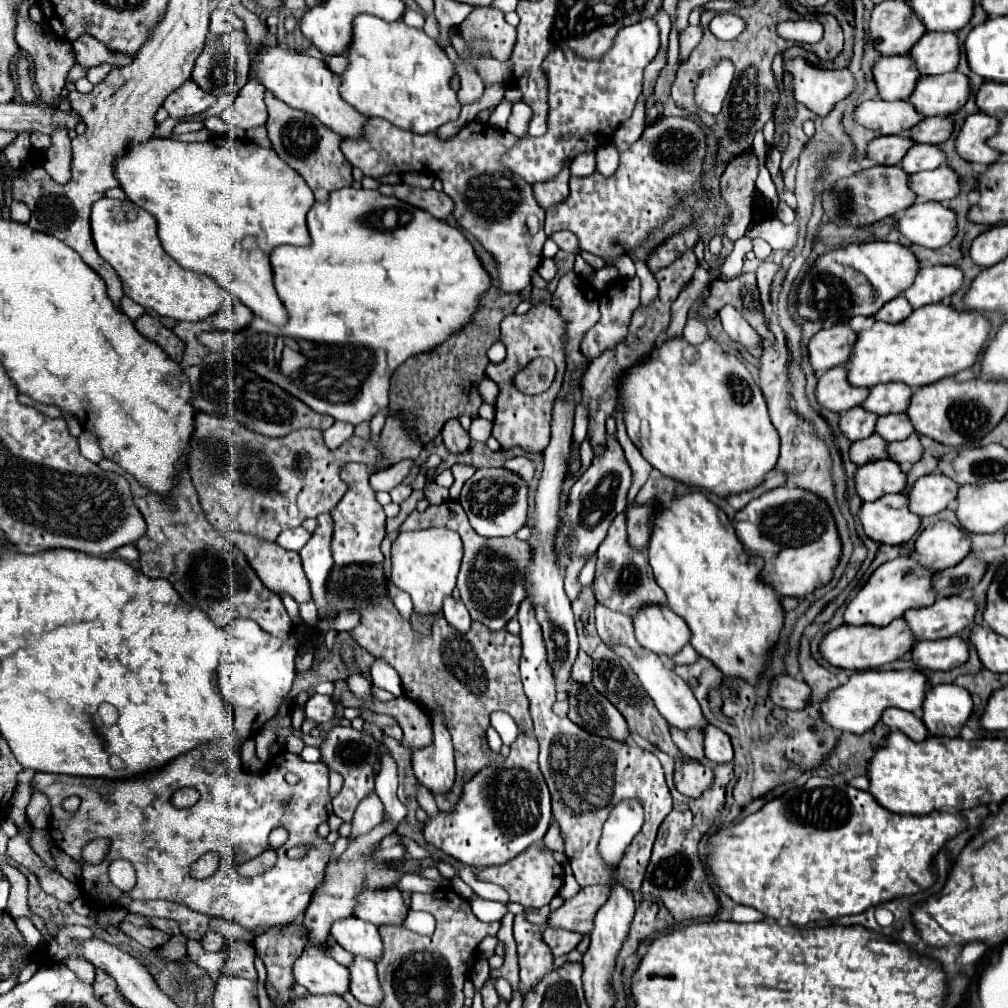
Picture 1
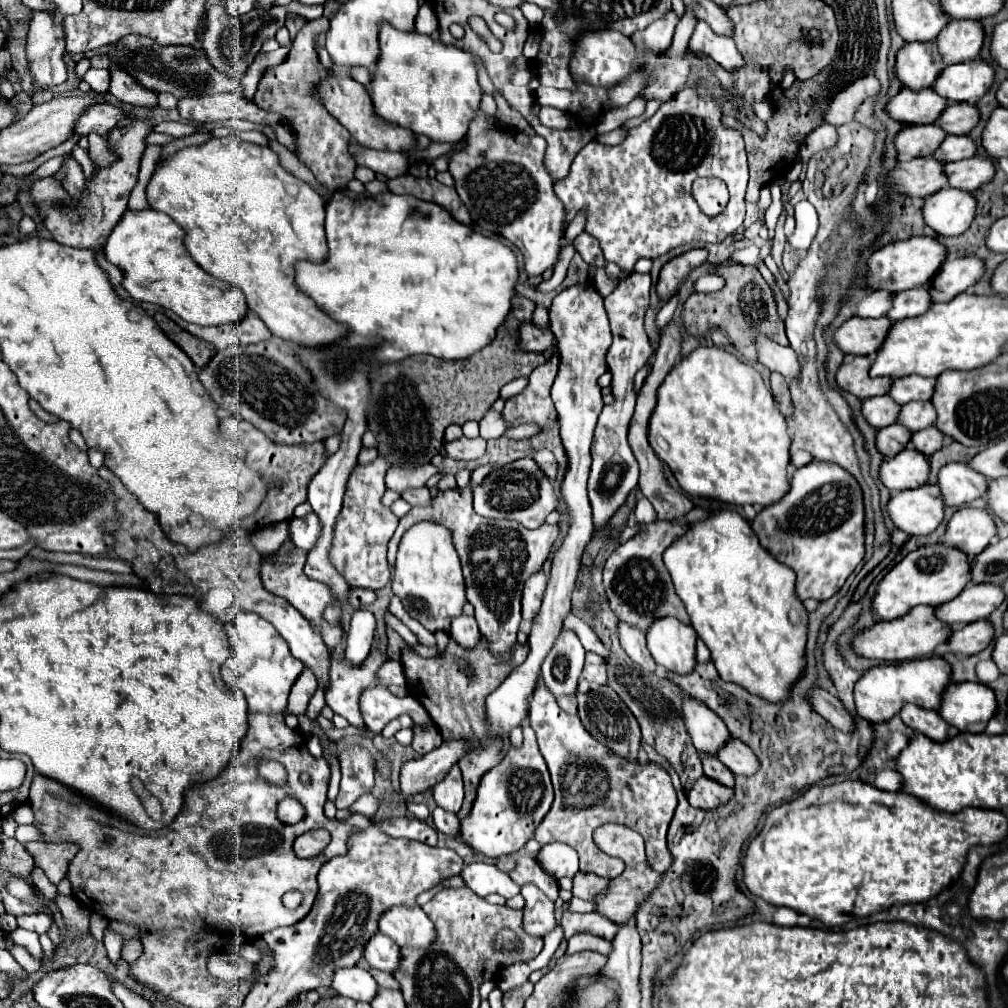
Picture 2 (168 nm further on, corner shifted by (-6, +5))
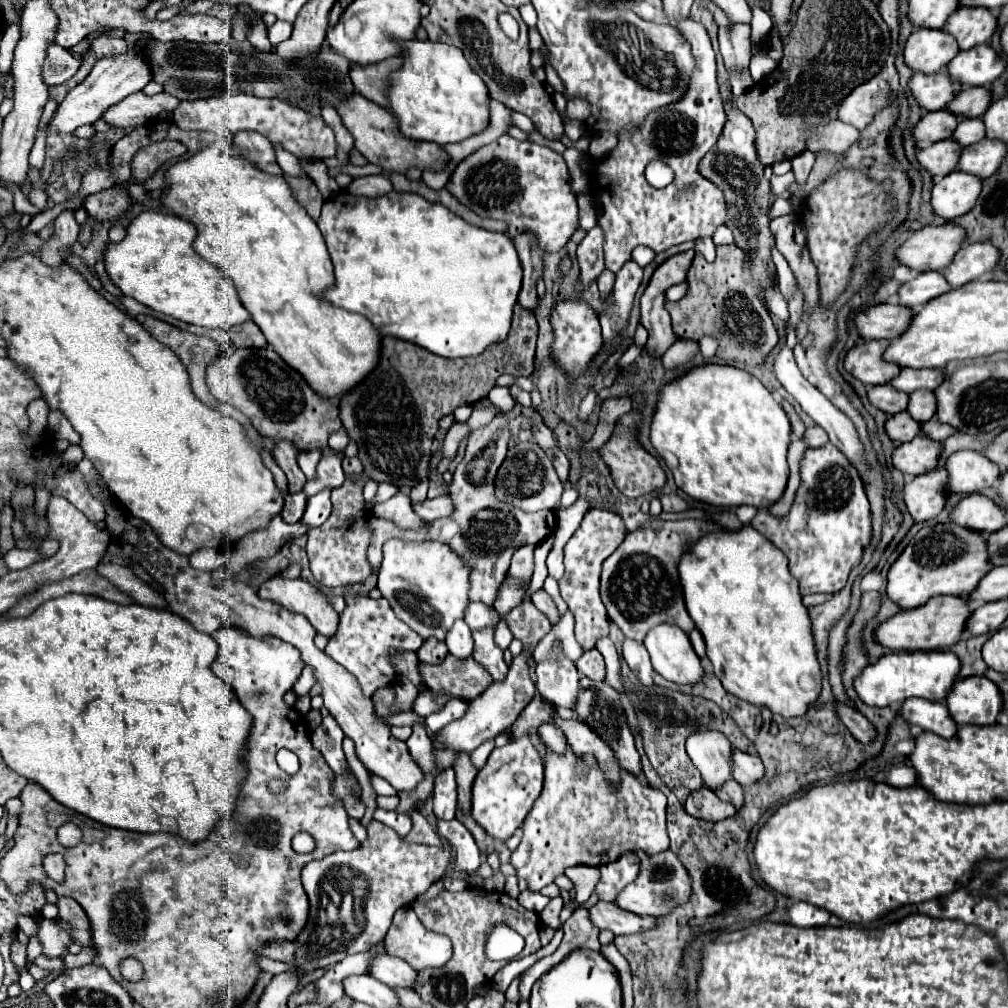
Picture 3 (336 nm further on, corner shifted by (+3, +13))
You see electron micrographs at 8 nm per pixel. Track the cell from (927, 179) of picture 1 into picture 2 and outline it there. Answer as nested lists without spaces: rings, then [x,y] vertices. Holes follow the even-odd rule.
[[[973,156],[967,160],[957,160],[957,162],[945,164],[945,174],[949,176],[951,188],[975,192],[993,180],[995,164],[991,158]]]

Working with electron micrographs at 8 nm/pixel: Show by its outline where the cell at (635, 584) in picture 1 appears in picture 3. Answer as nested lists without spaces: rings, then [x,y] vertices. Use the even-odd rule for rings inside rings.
[[[698,518],[666,522],[656,520],[642,530],[626,534],[624,542],[604,560],[600,578],[602,602],[608,610],[610,620],[620,626],[626,638],[636,638],[642,642],[644,634],[662,622],[676,624],[684,632],[690,632],[694,628],[694,622],[684,606],[680,580],[676,576],[676,562],[694,540],[714,530],[720,530],[720,526]]]

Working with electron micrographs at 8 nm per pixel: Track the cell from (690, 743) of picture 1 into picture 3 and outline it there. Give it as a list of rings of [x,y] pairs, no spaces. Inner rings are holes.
[[[730,778],[730,782],[726,780],[726,782],[722,784],[722,788],[716,788],[716,794],[718,794],[720,798],[736,804],[736,808],[742,806],[742,798],[744,798],[744,796],[742,796],[742,786],[740,786],[734,778]]]

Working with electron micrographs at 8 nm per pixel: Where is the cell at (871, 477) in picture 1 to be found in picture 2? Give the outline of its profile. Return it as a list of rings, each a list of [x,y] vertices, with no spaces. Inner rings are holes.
[[[905,448],[895,458],[883,462],[879,476],[891,492],[923,486],[929,478],[929,458],[915,448]]]

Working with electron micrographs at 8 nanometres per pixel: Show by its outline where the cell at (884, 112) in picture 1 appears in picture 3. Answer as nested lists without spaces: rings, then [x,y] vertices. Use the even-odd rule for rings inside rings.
[[[918,72],[908,80],[908,88],[922,112],[934,112],[942,110],[948,100],[960,92],[962,86],[958,82],[952,82],[944,72],[936,72],[934,76]]]

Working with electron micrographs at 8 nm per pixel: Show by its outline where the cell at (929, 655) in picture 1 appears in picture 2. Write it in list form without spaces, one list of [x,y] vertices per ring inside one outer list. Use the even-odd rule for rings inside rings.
[[[989,620],[971,622],[951,634],[951,638],[949,638],[951,652],[957,654],[959,658],[979,654],[981,650],[985,650],[989,646],[989,642],[993,640],[993,634],[995,634],[995,628]]]

